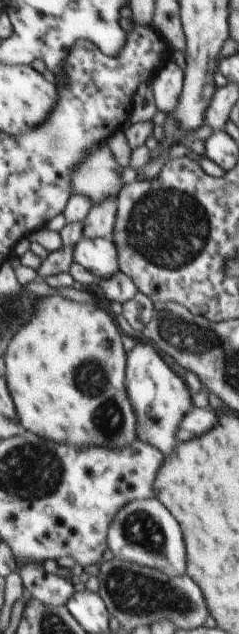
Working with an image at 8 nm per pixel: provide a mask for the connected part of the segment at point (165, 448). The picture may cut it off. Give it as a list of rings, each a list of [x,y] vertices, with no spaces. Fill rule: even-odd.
[[[137,341],[132,351],[126,354],[125,386],[128,399],[137,417],[137,435],[140,441],[152,444],[164,457],[172,456],[177,443],[177,431],[183,417],[193,407],[192,391],[162,360],[152,345]]]

